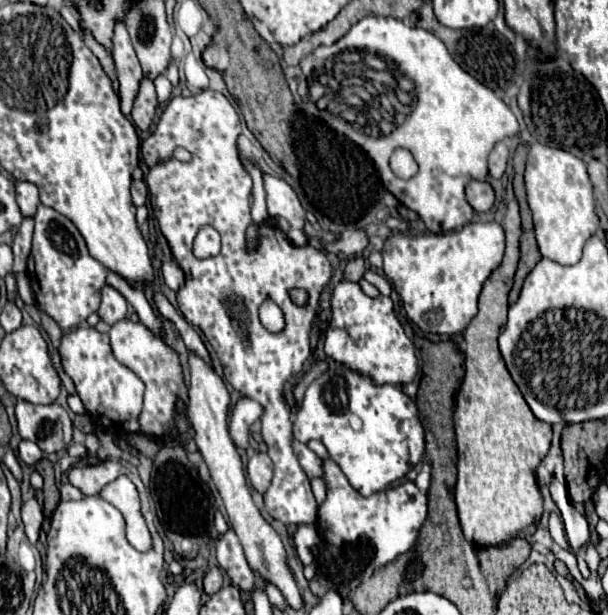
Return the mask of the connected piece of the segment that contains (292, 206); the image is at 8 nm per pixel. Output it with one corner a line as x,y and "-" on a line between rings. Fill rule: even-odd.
263,175
265,193
267,193
267,211
273,217
283,217
291,223
291,231
287,233
287,239
295,245
307,245
307,235
303,231
303,207
291,189
291,185
283,179

